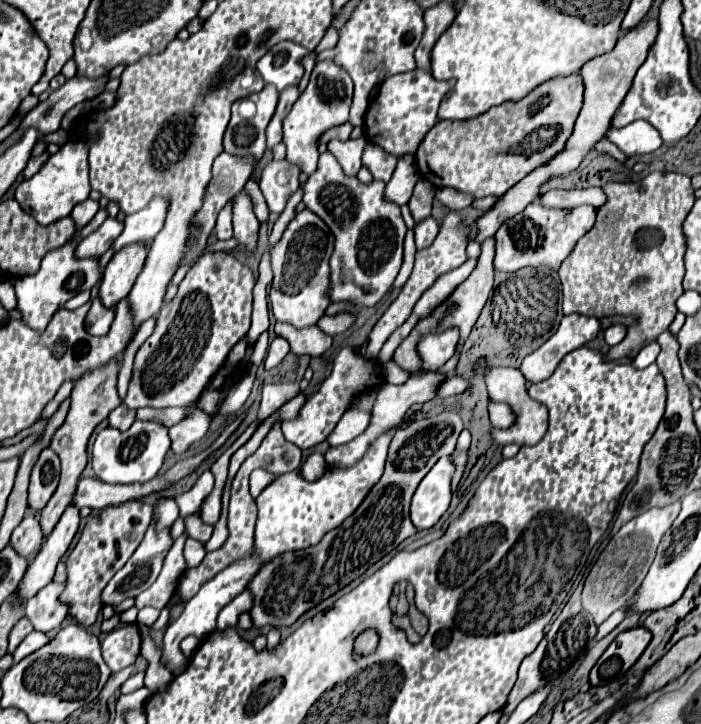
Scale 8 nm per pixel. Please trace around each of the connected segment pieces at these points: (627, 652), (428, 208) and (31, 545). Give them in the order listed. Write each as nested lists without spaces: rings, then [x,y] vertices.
[[[644,626],[626,630],[626,632],[616,636],[616,640],[610,646],[610,652],[614,652],[620,658],[620,662],[622,662],[620,674],[624,674],[640,658],[640,654],[646,650],[650,638],[652,636],[650,636],[650,632]]]
[[[420,178],[416,183],[412,198],[408,202],[416,223],[426,220],[431,215],[435,191],[435,186],[424,178]]]
[[[26,516],[20,526],[12,532],[12,546],[22,554],[22,556],[34,556],[42,542],[44,542],[44,534],[40,532],[40,520],[38,516]]]

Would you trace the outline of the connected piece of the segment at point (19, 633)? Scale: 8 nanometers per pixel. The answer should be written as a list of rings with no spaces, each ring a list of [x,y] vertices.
[[[22,616],[22,618],[16,622],[16,626],[12,628],[12,632],[10,632],[10,646],[8,646],[8,652],[14,652],[16,646],[18,646],[32,630],[34,630],[34,628],[32,628],[32,624],[28,624],[28,618]]]

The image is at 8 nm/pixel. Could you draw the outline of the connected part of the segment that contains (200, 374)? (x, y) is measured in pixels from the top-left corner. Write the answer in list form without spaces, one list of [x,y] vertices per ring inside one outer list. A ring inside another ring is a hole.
[[[206,252],[186,272],[178,294],[162,306],[152,336],[138,348],[126,406],[190,406],[226,360],[230,348],[246,336],[256,280],[248,266],[226,252]]]

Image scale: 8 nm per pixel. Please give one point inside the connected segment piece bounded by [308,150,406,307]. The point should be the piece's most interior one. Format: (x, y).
(369, 230)

